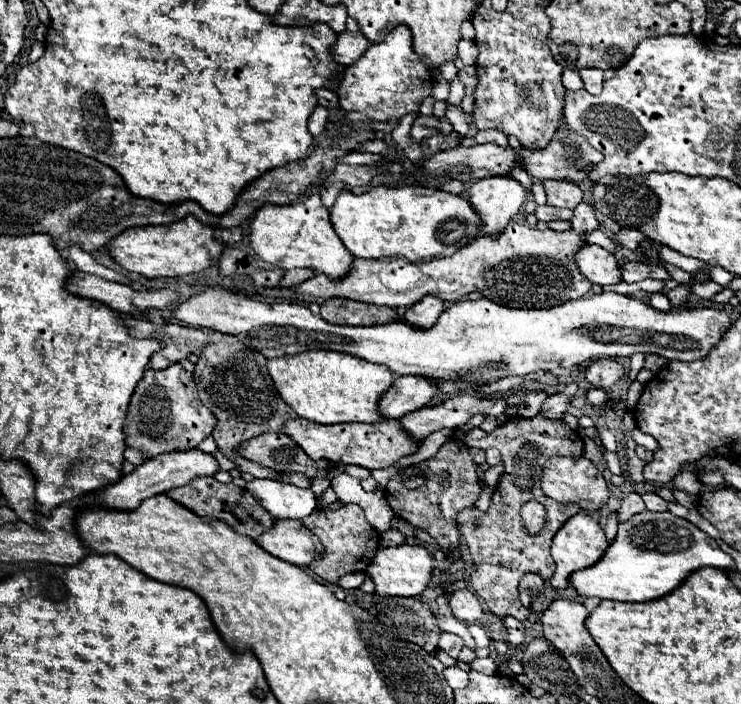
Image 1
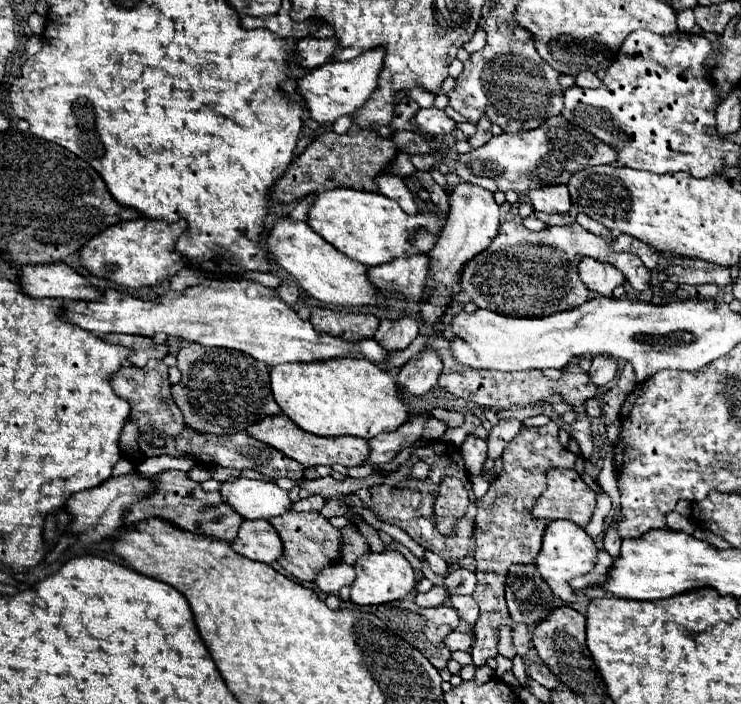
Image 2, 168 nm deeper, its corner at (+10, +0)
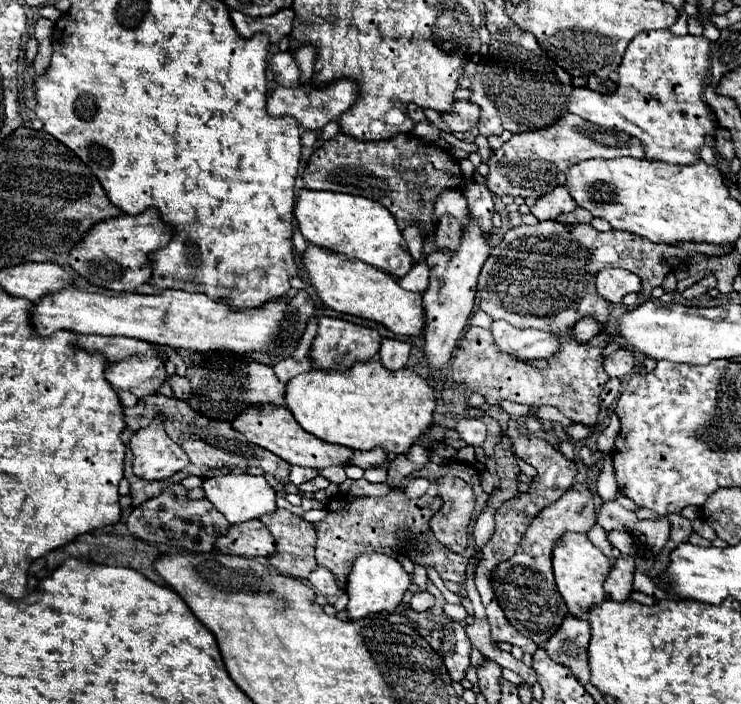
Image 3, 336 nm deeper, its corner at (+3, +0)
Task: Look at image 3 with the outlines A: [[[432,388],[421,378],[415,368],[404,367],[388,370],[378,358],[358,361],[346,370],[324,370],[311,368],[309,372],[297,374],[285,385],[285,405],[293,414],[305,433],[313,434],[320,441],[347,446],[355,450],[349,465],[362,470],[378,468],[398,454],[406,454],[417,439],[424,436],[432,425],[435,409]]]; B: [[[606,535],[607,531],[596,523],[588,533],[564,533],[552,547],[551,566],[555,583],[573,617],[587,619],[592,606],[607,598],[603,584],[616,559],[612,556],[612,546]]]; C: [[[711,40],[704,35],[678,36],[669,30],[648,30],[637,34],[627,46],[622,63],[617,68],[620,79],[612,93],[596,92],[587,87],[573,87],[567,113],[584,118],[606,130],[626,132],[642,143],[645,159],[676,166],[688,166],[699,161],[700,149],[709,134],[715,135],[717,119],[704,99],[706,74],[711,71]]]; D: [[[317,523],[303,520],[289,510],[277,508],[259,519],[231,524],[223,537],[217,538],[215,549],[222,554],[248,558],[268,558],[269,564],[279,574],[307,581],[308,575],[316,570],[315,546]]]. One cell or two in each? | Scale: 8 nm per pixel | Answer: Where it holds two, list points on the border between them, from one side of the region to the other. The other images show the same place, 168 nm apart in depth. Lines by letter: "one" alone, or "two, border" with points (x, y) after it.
A: two, border (355, 451), (357, 449), (370, 449), (379, 446), (390, 457)
B: two, border (587, 533), (587, 537), (606, 556), (612, 565)
C: one
D: two, border (259, 518), (275, 539), (275, 553), (269, 559)

